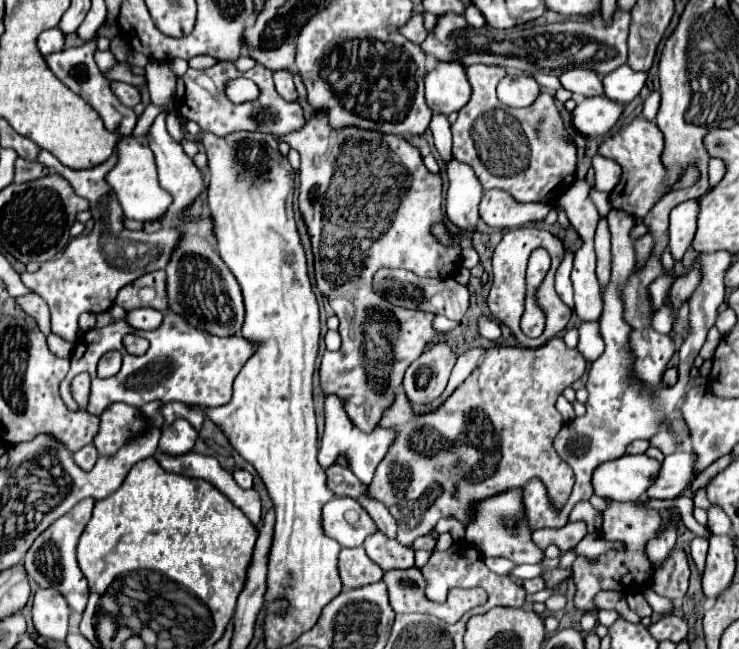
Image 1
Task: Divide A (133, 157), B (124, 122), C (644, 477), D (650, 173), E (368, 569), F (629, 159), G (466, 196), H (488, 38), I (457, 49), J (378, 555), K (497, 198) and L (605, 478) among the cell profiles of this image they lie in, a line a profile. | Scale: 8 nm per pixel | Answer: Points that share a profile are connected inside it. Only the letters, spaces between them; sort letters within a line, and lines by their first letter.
A
B
C L
D F
E
G
H I
J
K

